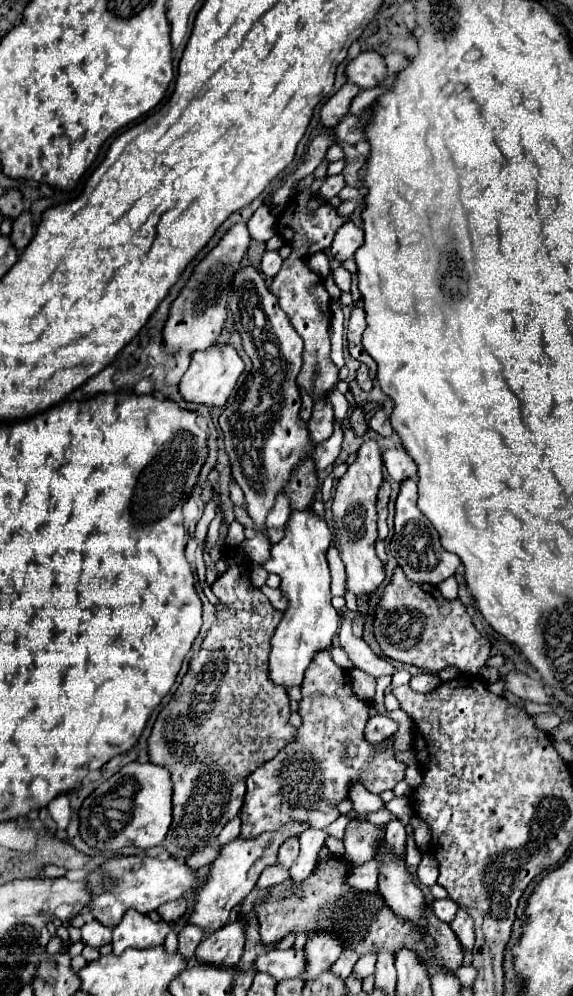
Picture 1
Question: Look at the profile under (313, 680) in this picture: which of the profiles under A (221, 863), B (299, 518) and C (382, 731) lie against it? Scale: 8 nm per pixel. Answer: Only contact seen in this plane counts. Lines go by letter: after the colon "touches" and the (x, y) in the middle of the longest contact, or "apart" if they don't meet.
A: touches (278, 829)
B: touches (311, 662)
C: touches (366, 739)

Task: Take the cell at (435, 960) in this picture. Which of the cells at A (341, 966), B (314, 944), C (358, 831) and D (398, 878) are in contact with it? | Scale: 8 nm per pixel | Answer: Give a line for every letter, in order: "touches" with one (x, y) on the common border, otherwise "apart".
A: touches (353, 951)
B: touches (329, 935)
C: touches (348, 860)
D: touches (395, 910)

